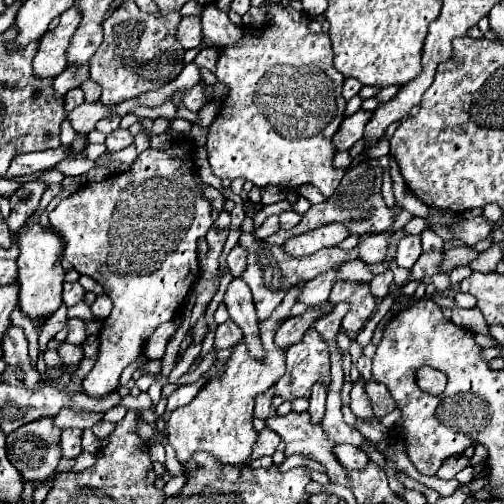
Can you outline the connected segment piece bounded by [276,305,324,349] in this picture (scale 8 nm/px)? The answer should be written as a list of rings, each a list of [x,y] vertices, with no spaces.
[[[310,305],[302,315],[298,317],[290,317],[284,321],[284,325],[280,325],[280,329],[276,331],[276,343],[280,347],[290,347],[294,343],[298,343],[304,335],[304,331],[308,331],[320,317],[324,317],[324,313],[320,311],[320,307]]]

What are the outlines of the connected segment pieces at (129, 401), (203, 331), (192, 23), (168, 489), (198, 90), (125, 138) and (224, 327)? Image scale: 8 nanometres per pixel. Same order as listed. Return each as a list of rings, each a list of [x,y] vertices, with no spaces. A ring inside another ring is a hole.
[[[140,393],[138,397],[124,397],[124,401],[120,401],[120,405],[122,405],[122,403],[124,403],[128,409],[134,409],[134,411],[152,407],[152,399],[150,399],[148,393]]]
[[[206,313],[196,321],[196,325],[192,327],[192,343],[190,345],[200,345],[204,341],[204,337],[208,335],[208,323],[206,323]]]
[[[200,15],[192,17],[182,17],[178,25],[178,43],[182,43],[184,49],[194,49],[202,41],[202,31],[200,31]]]
[[[184,475],[171,477],[171,479],[166,483],[166,485],[163,488],[165,497],[171,497],[178,494],[186,483],[187,480]]]
[[[203,82],[195,85],[184,96],[184,106],[193,112],[198,112],[205,104],[204,90],[205,85]]]
[[[118,129],[118,131],[112,131],[106,137],[106,147],[108,147],[110,153],[114,153],[114,151],[120,151],[120,149],[128,147],[132,141],[134,141],[134,137],[130,135],[128,129]]]
[[[228,319],[226,323],[218,325],[216,335],[214,335],[214,347],[226,349],[226,347],[232,347],[234,343],[238,343],[240,339],[242,339],[242,329],[232,319]]]

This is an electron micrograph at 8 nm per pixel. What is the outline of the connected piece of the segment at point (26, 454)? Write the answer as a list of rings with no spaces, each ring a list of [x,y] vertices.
[[[36,419],[6,435],[8,459],[26,481],[44,481],[56,471],[60,461],[60,433],[52,425],[52,419]]]

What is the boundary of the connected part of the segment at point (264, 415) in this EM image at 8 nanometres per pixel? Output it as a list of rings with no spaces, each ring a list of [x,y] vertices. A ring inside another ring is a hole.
[[[268,389],[266,393],[256,397],[256,407],[254,407],[254,417],[256,419],[268,419],[268,417],[276,417],[276,409],[272,407],[270,399],[274,395],[274,389]]]

